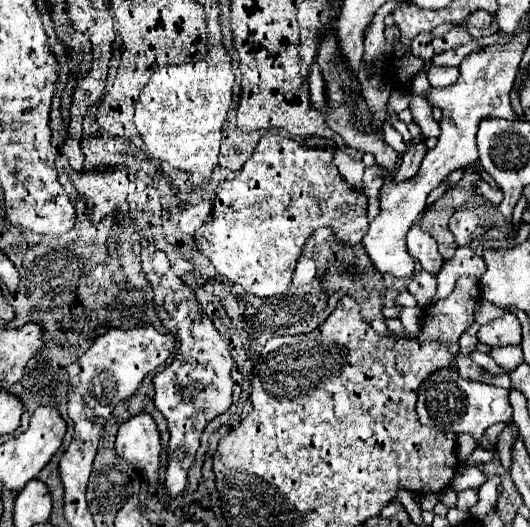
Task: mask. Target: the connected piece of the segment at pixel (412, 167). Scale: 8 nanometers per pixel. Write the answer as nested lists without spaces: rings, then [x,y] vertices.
[[[426,140],[418,142],[418,144],[410,144],[402,156],[402,162],[400,162],[400,168],[394,176],[394,180],[408,180],[412,178],[416,172],[418,172],[418,166],[420,166],[420,160],[426,156],[428,152],[428,146],[426,146]]]

